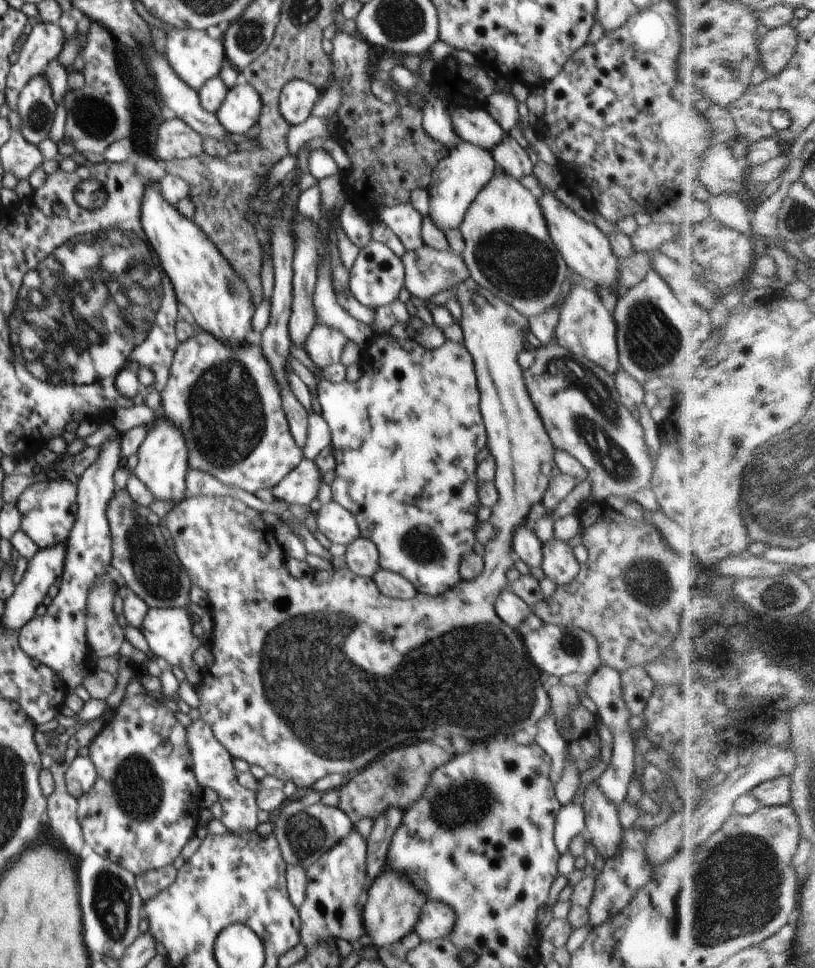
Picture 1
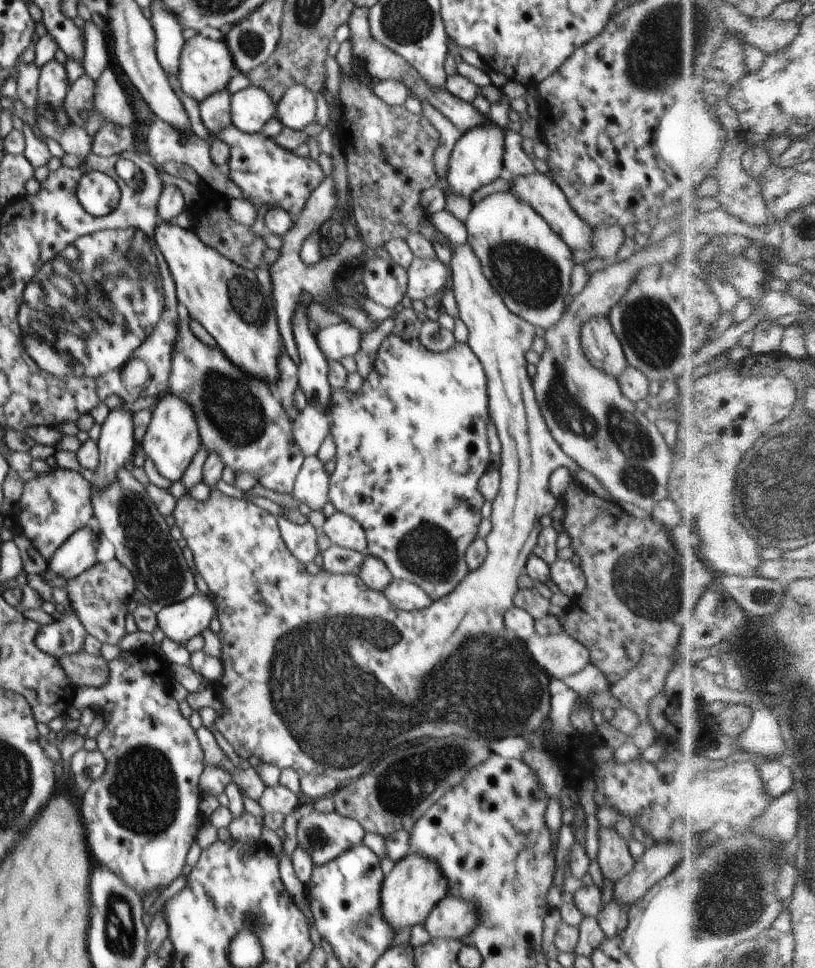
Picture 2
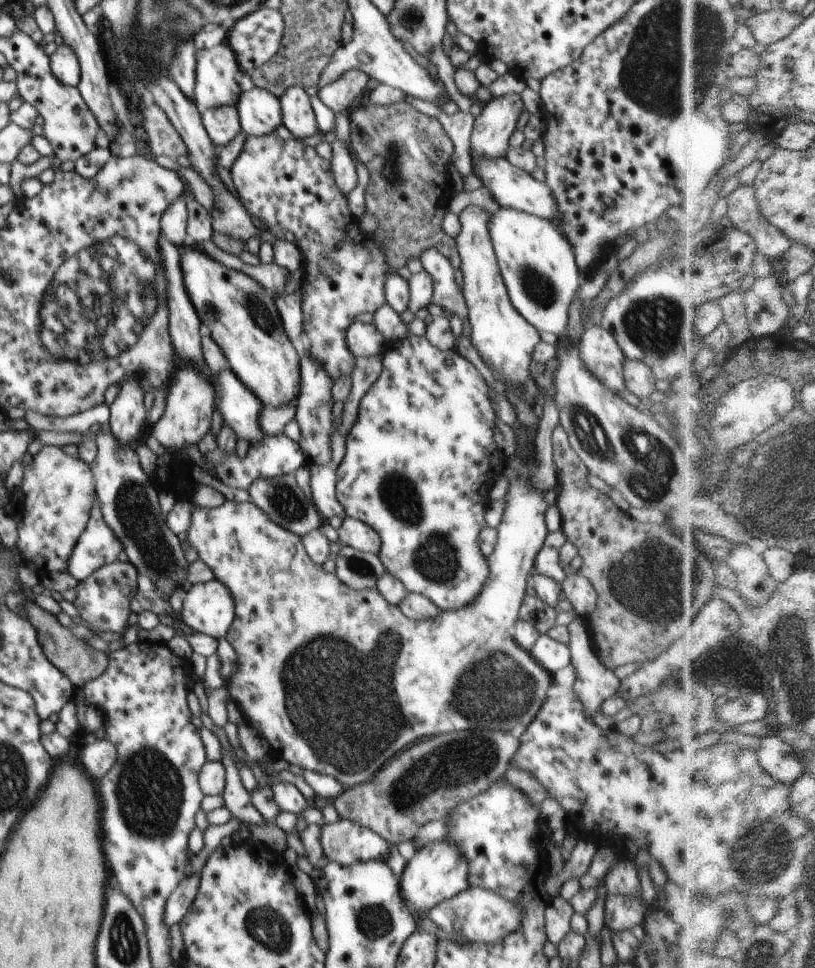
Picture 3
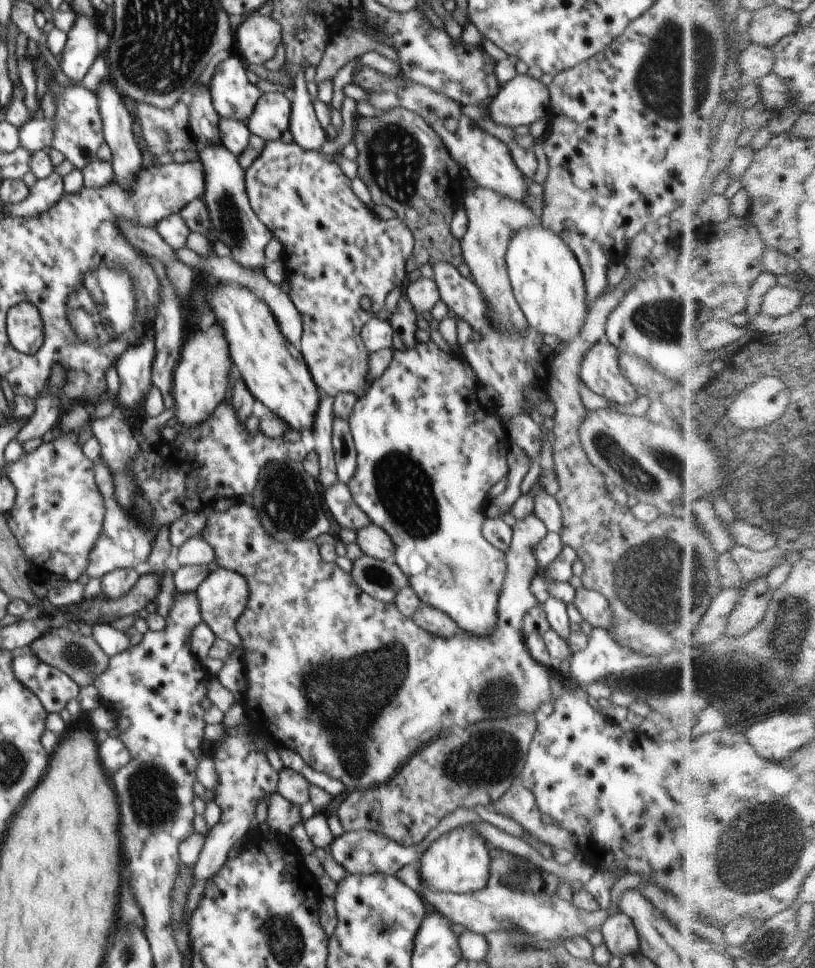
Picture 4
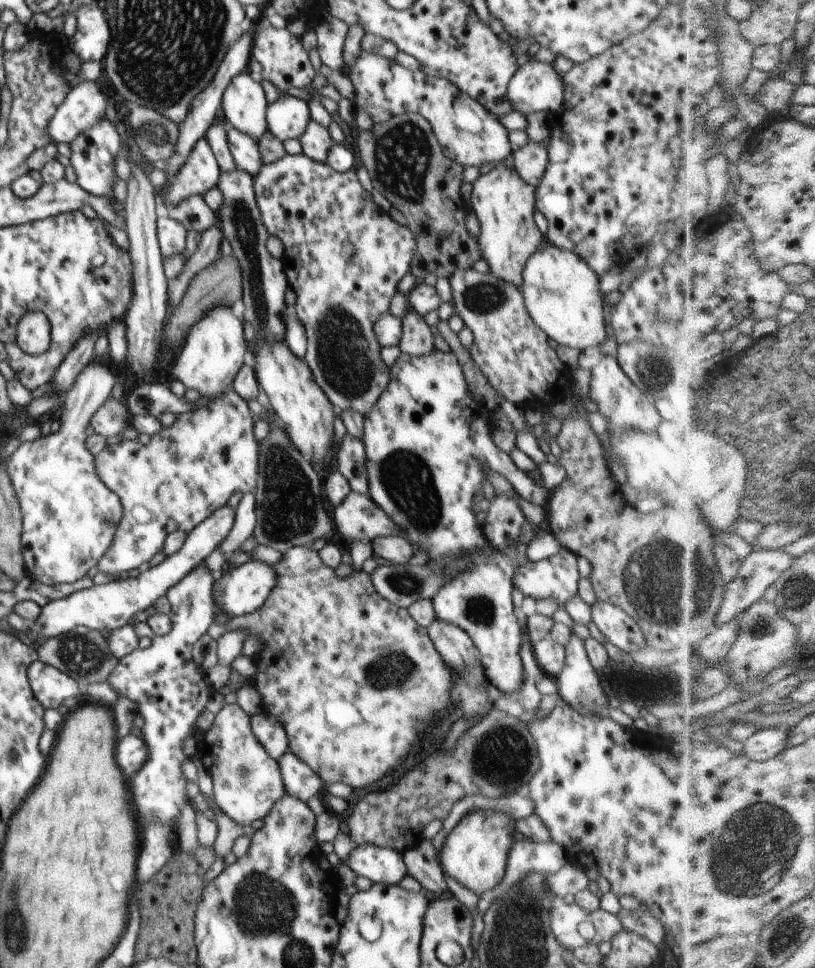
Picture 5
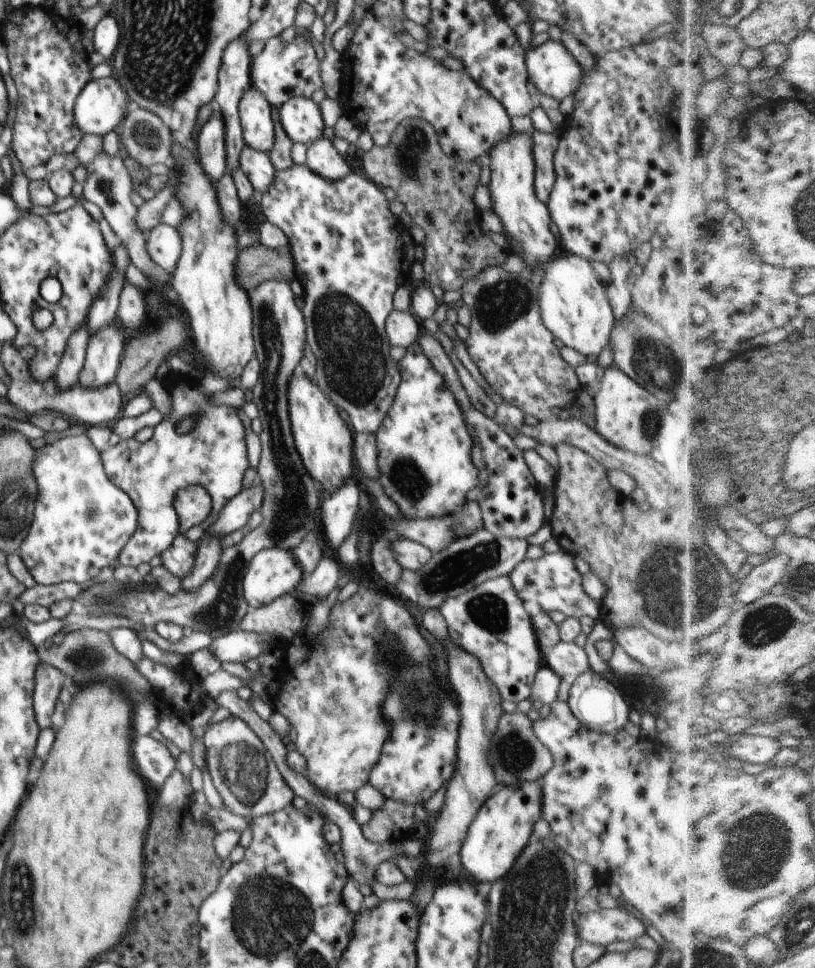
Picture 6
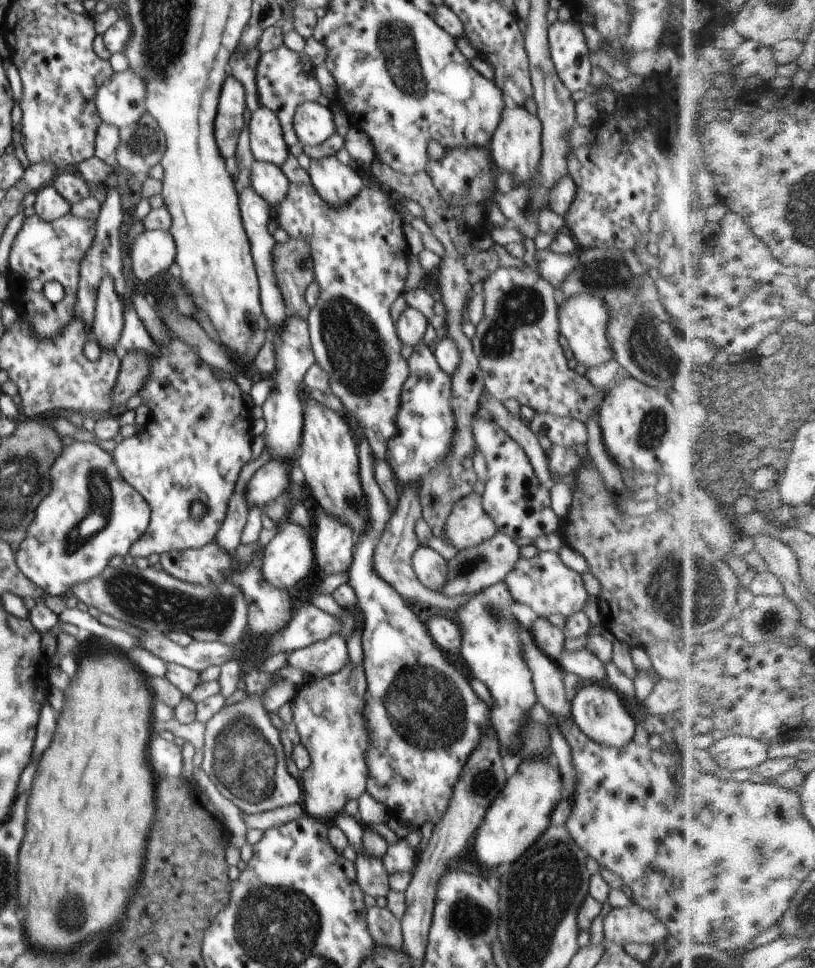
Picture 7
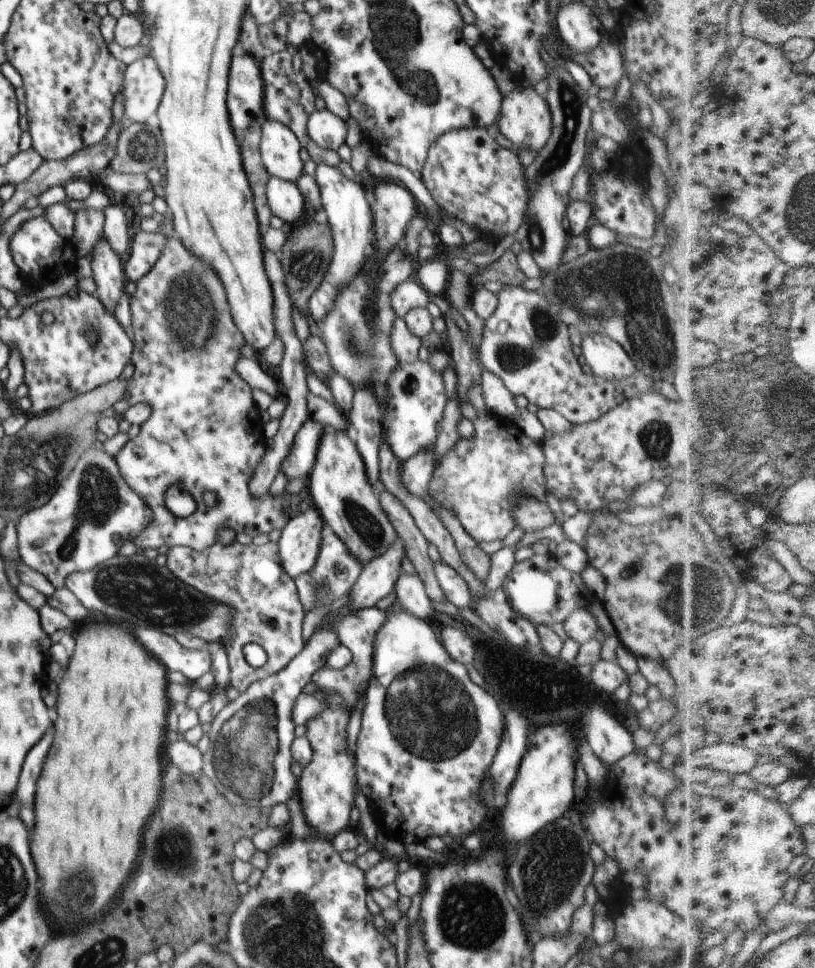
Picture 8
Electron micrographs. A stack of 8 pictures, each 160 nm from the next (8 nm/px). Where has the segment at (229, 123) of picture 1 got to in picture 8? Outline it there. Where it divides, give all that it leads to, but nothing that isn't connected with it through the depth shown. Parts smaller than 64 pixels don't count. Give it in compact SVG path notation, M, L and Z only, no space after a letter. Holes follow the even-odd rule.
M314 110L308 116L306 132L321 148L337 151L346 141L346 121L330 110Z

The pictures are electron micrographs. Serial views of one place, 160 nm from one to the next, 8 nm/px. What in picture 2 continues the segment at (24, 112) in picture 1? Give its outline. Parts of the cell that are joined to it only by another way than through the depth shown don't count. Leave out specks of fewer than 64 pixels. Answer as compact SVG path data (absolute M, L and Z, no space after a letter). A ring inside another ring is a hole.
M52 59L47 62L42 68L39 76L39 95L37 107L34 109L37 115L44 116L49 121L55 122L55 114L62 107L66 92L70 86L69 76L66 70L66 65Z

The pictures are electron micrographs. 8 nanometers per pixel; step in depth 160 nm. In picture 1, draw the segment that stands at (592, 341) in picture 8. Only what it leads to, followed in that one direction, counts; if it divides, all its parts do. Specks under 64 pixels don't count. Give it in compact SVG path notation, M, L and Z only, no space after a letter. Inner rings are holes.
M504 170L494 173L466 211L459 229L465 244L463 261L468 267L470 277L482 288L486 288L527 317L542 314L562 302L562 284L570 268L550 238L538 199L519 180L512 178Z

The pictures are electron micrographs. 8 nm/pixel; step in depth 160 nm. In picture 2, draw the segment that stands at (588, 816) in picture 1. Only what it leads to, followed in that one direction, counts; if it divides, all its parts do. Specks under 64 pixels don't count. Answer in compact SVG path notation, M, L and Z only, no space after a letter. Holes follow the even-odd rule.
M600 826L600 848L598 852L598 864L604 879L615 883L620 877L626 876L635 860L628 851L627 842L618 834L616 829L607 829Z

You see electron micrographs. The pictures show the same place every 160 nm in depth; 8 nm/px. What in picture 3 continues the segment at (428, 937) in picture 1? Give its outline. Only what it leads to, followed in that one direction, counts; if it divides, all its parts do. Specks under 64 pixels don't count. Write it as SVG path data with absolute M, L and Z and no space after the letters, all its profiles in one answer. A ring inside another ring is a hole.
M472 887L439 902L426 916L446 932L458 933L472 943L496 943L515 933L523 923L523 908L484 887Z

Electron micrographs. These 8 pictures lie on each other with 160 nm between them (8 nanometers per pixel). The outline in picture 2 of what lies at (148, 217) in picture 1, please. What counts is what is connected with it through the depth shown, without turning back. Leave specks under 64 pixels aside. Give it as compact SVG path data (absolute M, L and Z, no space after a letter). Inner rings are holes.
M159 222L153 244L163 254L176 285L177 300L189 312L190 318L200 322L232 364L267 385L277 386L279 356L286 350L282 345L275 307L271 304L272 294L258 282L255 272L241 267L229 256L204 244L189 228L183 229L174 223Z

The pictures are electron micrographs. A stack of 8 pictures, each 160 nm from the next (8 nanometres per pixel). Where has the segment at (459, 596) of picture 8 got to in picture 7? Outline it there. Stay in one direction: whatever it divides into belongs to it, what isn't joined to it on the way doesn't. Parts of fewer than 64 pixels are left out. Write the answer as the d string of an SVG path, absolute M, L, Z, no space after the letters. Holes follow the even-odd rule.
M418 546L412 554L412 568L418 580L429 590L442 590L446 578L446 560L428 546Z

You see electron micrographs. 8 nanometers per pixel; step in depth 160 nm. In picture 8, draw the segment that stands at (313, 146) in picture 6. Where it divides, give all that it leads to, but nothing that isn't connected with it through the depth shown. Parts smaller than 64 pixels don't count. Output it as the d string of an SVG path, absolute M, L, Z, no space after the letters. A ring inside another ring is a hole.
M318 164L315 169L315 180L320 188L320 205L322 218L329 224L332 230L333 256L332 262L322 283L312 294L308 302L310 316L316 324L326 318L326 312L334 308L334 302L338 298L338 292L350 284L360 272L360 268L366 262L366 254L373 247L375 229L373 228L372 205L366 199L367 191L359 179L346 178L336 166Z

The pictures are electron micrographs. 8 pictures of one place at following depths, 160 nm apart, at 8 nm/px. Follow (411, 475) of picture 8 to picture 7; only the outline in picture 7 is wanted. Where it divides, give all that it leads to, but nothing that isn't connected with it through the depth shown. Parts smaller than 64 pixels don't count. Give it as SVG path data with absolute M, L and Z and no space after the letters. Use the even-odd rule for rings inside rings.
M406 484L400 489L400 496L396 510L392 512L386 528L378 539L374 548L374 570L387 584L398 589L400 596L406 600L417 600L424 608L450 609L456 611L458 607L468 603L476 594L469 593L456 597L449 597L438 591L429 590L418 580L412 568L412 554L421 546L414 532L414 524L422 518L422 506L419 499L419 484Z

